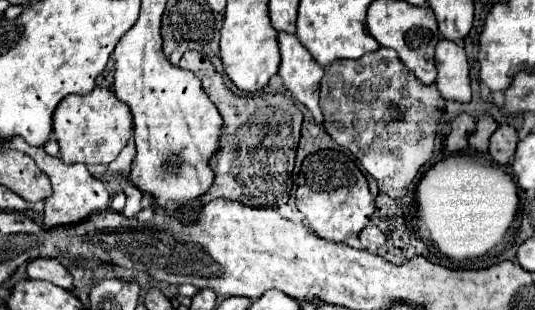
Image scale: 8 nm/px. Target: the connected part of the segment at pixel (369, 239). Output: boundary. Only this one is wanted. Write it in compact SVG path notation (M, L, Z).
M366 226L366 228L360 232L360 242L362 242L362 248L368 248L370 244L382 246L382 244L386 242L386 236L380 232L378 226Z

